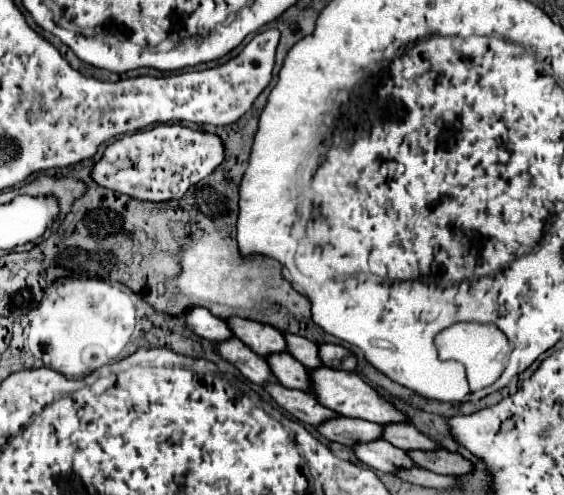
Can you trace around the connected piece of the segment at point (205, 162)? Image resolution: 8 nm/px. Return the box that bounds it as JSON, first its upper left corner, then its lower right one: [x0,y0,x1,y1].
[92,124,224,200]

